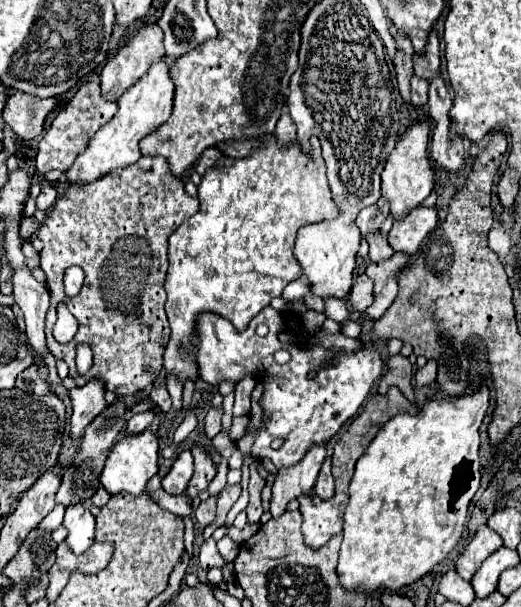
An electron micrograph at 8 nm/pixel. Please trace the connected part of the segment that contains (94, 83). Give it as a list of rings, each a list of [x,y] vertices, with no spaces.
[[[94,74],[92,78],[88,76],[80,86],[78,92],[74,94],[74,98],[60,108],[60,112],[56,114],[52,126],[48,128],[48,132],[44,134],[44,138],[38,144],[38,154],[36,154],[36,166],[40,174],[46,174],[50,170],[60,170],[66,172],[72,162],[76,160],[76,156],[80,152],[84,152],[90,144],[90,138],[106,124],[112,120],[112,116],[116,114],[118,106],[116,102],[108,102],[100,96],[100,78],[98,74]]]

